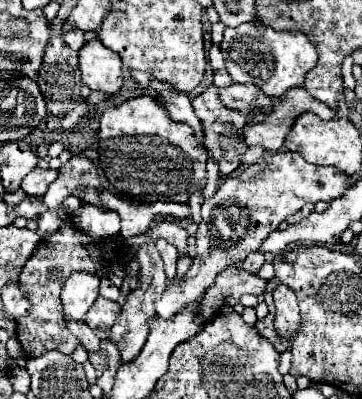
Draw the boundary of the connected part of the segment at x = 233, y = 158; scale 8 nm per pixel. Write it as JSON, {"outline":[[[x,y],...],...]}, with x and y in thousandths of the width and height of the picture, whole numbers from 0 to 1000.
{"outline":[[[580,213],[558,238],[547,238],[536,253],[530,253],[530,268],[536,268],[536,283],[541,293],[558,303],[558,318],[564,318],[564,368],[580,388],[580,398],[591,398],[602,409],[602,424],[608,424],[608,444],[624,444],[635,439],[641,429],[652,429],[669,409],[669,388],[680,383],[685,363],[674,353],[674,318],[685,308],[685,293],[669,288],[663,278],[646,283],[646,278],[630,278],[630,268],[613,268],[613,253],[602,248],[602,218]]]}

